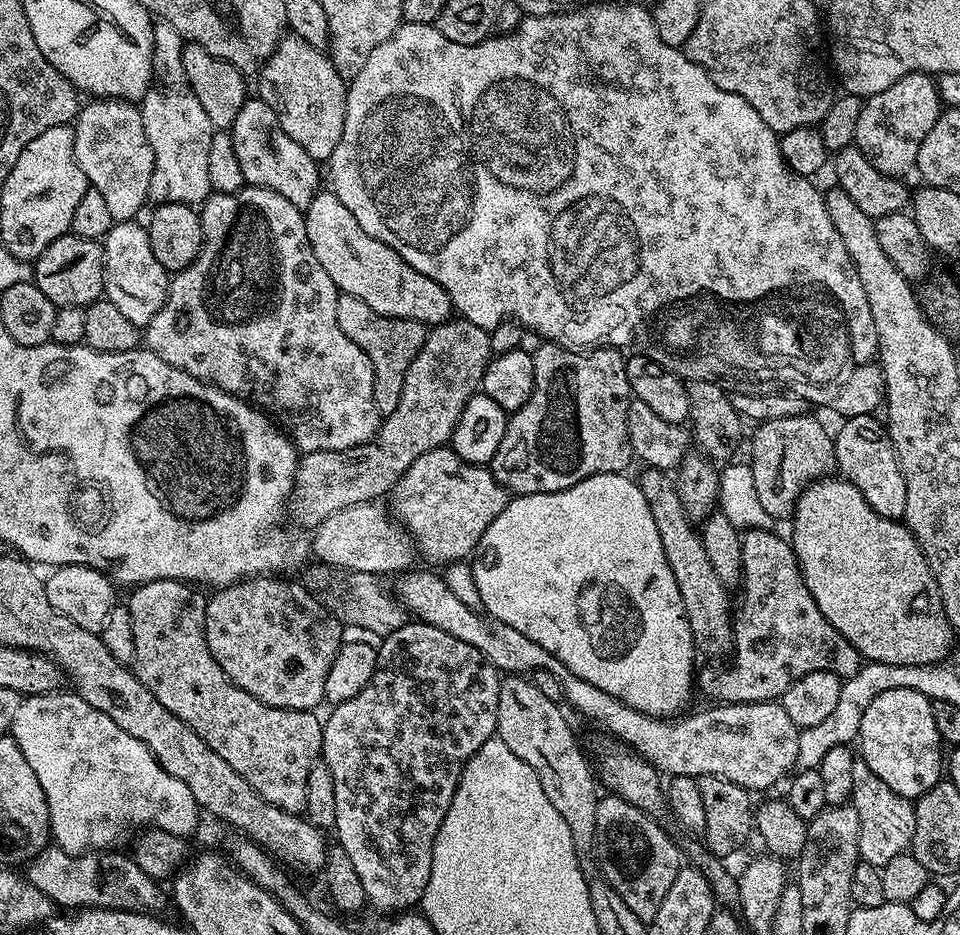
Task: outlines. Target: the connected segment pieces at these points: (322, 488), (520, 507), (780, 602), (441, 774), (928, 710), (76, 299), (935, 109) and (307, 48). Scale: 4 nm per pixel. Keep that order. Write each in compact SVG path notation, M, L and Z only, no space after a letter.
M449 318L445 324L437 324L429 331L428 336L424 339L422 350L418 350L418 354L414 358L414 362L410 362L410 370L406 370L406 382L402 382L402 399L398 402L398 410L394 410L394 414L383 417L379 430L376 431L370 439L362 442L358 446L354 446L350 450L342 450L341 452L305 452L299 457L296 465L296 482L292 485L292 494L290 497L290 512L296 515L296 520L300 524L305 524L308 530L315 529L330 514L334 514L343 508L349 508L355 504L370 504L379 501L381 498L387 497L391 493L392 487L400 481L402 474L406 474L406 470L410 470L410 466L414 466L414 462L418 462L418 458L422 458L422 454L426 454L435 448L445 447L452 439L452 431L458 422L458 418L462 414L462 410L466 406L466 402L470 402L470 398L477 395L481 391L480 383L484 377L484 371L488 365L488 361L492 359L494 353L492 350L492 337L489 329L474 326L474 322L463 318Z
M619 472L598 474L561 492L543 492L509 499L502 514L498 514L494 522L490 522L486 534L482 534L478 542L472 564L474 582L478 586L483 611L493 621L514 626L514 630L526 634L526 638L531 638L533 642L538 642L538 646L546 646L546 650L550 650L550 654L554 654L558 662L566 662L566 667L578 677L620 699L626 706L641 711L642 714L672 718L683 713L685 711L683 708L692 700L698 653L696 643L692 641L686 610L682 606L682 594L678 594L678 582L674 582L674 570L670 570L670 562L666 562L662 538L658 534L658 526L654 526L654 514L650 514L650 506L642 494L639 483L635 479L627 480L628 478Z
M750 528L743 533L742 536L742 566L744 567L744 579L740 582L738 595L740 595L740 604L735 605L734 615L732 618L732 642L734 645L734 657L736 656L736 664L732 664L729 668L704 668L701 667L698 672L698 688L709 696L709 701L719 702L721 704L753 704L754 702L766 702L767 700L776 702L783 697L784 692L798 678L802 678L811 672L832 672L841 678L847 678L858 674L858 670L862 666L862 657L858 650L854 650L854 646L850 646L850 642L846 642L846 638L842 638L842 634L838 634L838 630L834 630L834 626L830 626L830 622L826 622L826 618L822 614L822 610L818 610L818 606L814 602L814 598L810 594L810 590L806 586L804 576L800 573L800 564L796 560L796 555L792 549L791 543L787 539L784 540L780 536L775 536L775 531L766 528Z
M409 622L395 630L389 636L383 637L379 641L378 651L376 653L376 673L374 678L370 678L370 682L366 686L366 690L362 690L362 694L354 694L354 698L350 698L350 702L342 702L335 705L331 709L328 720L323 721L324 737L322 738L322 763L328 767L330 774L334 774L334 799L336 799L338 818L336 819L336 827L334 835L337 836L339 847L346 850L346 854L350 854L350 862L354 866L354 870L358 870L358 874L362 878L362 886L366 890L366 898L371 907L376 907L380 912L388 912L384 914L399 914L415 909L419 905L420 900L424 897L426 890L426 882L430 882L430 866L432 865L432 847L434 846L434 838L438 834L438 830L442 826L442 818L446 818L446 810L450 810L450 802L454 802L454 794L458 790L458 782L464 773L464 767L470 762L470 758L480 749L482 742L493 739L496 736L496 719L498 718L498 690L500 689L501 673L494 665L488 661L482 654L482 650L474 650L474 646L470 646L466 642L461 642L459 638L454 638L454 634L446 634L446 630L438 630L438 626L433 624L421 624L419 622Z
M899 688L878 694L862 714L859 755L894 794L913 802L942 779L942 741L934 726L932 706L933 701L918 690Z
M65 234L50 242L34 262L34 283L57 308L87 308L104 296L104 245L99 240Z
M927 72L906 74L906 78L898 78L894 86L882 90L882 94L874 94L864 100L862 114L858 117L855 147L860 148L862 154L866 154L866 158L870 158L870 162L874 162L878 170L882 170L882 174L897 178L907 177L907 172L911 173L915 169L918 150L922 142L926 142L930 130L934 130L934 124L938 122L941 111L942 101L937 81Z
M285 34L280 37L280 44L274 50L272 57L261 67L258 79L260 79L259 99L264 100L266 106L274 110L274 114L278 114L280 129L290 134L290 138L294 138L294 142L298 142L298 146L302 146L302 150L306 150L306 154L310 154L312 160L317 162L331 160L334 146L338 146L338 138L342 138L348 97L348 84L345 77L338 74L331 59L321 49L310 46L310 42Z

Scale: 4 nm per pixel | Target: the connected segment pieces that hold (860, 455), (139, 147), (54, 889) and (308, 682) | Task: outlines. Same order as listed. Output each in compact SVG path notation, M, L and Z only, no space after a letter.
M849 416L840 429L835 429L836 466L839 475L848 480L870 502L872 509L884 518L903 521L906 510L906 478L902 478L900 463L887 427L871 416Z
M96 98L81 107L74 127L74 154L89 185L102 194L113 221L136 220L149 203L150 176L154 174L154 150L146 136L142 114L127 100Z
M49 846L41 850L26 865L26 878L38 890L48 892L52 903L62 906L84 906L85 908L113 908L114 910L126 910L127 912L146 912L149 914L159 913L163 906L166 892L159 883L138 866L131 855L123 856L120 850L101 850L99 852L83 852L80 856L71 856L66 850Z
M254 576L231 584L229 588L213 591L212 596L207 597L204 615L206 646L210 646L214 662L222 666L228 681L258 698L258 702L275 708L311 712L325 703L326 673L334 662L334 654L338 654L340 649L342 625L315 591L309 590L303 583L280 579L284 578Z

